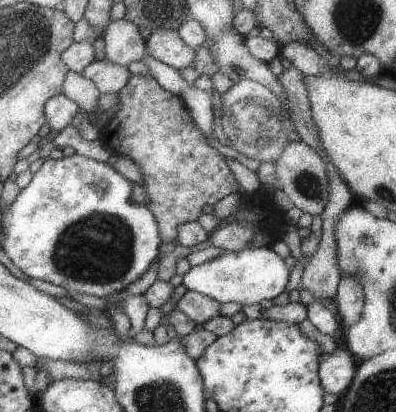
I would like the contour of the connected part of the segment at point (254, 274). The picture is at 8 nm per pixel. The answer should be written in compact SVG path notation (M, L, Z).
M270 246L250 247L241 251L224 251L212 260L191 266L183 276L183 285L187 290L208 295L220 304L238 302L245 307L283 293L290 278L288 269L286 262Z

